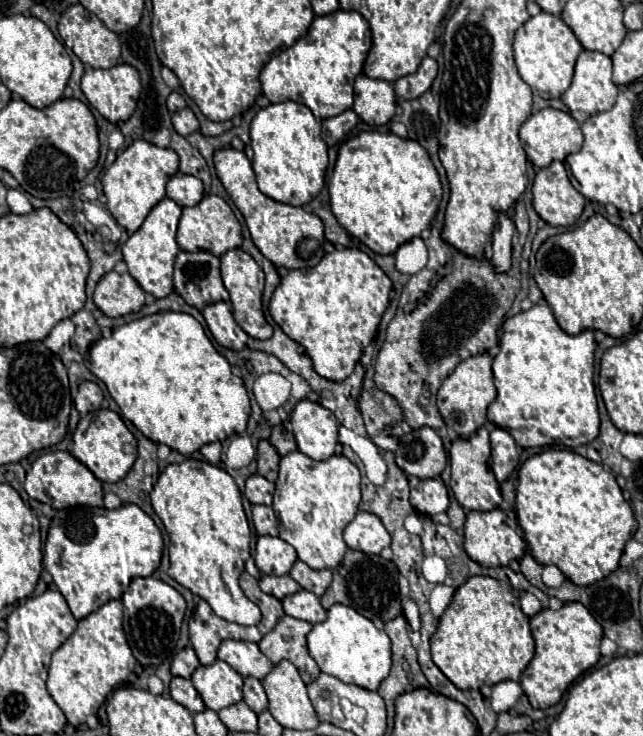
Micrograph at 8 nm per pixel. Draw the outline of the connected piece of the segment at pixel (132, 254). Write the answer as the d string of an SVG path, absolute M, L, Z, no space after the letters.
M163 198L159 204L153 206L141 228L133 232L121 248L129 274L139 282L139 286L145 292L153 294L155 298L165 298L173 292L173 264L179 252L179 246L175 242L175 232L179 218L181 218L181 206L175 204L171 198Z

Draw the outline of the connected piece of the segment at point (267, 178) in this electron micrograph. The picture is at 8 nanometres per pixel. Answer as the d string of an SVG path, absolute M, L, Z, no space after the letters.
M279 102L261 108L251 122L253 170L259 190L277 202L291 206L309 204L325 184L327 144L321 138L321 126L305 104Z

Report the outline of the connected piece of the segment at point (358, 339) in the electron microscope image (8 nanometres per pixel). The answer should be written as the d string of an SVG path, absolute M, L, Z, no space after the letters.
M345 248L325 254L313 268L289 270L271 296L269 312L281 330L305 348L319 376L345 380L365 346L375 338L389 304L389 292L389 276L367 254Z

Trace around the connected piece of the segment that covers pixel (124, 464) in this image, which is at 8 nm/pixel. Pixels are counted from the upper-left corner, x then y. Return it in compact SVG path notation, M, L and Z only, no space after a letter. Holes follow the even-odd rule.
M93 410L87 416L83 416L79 420L79 426L73 434L73 450L71 454L81 460L101 482L119 482L133 466L135 458L137 458L137 441L135 436L131 434L131 430L125 426L125 422L121 420L119 414L115 414L113 410ZM123 444L131 444L135 447L135 451L123 452L121 446Z

